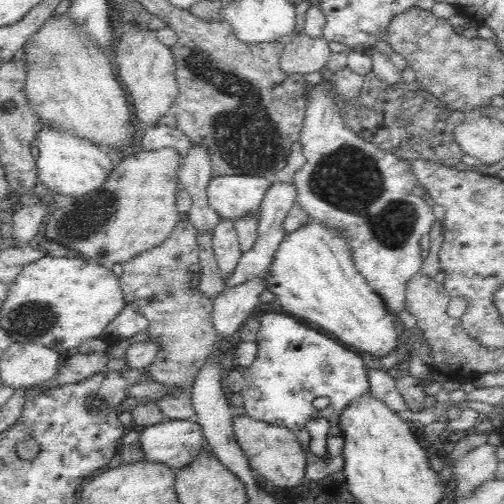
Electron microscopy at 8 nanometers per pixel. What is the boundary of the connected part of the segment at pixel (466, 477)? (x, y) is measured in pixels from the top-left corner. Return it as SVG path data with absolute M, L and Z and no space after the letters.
M486 443L470 450L455 462L453 472L456 480L456 494L468 496L481 484L495 477L499 460L496 457L496 447Z

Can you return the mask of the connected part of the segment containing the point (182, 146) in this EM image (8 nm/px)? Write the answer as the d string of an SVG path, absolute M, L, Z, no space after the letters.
M156 125L144 129L140 144L144 151L155 151L161 148L176 149L183 156L191 149L191 142L182 131L166 125Z

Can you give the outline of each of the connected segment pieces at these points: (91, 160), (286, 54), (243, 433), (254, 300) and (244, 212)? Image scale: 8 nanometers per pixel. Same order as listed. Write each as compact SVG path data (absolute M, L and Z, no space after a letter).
M41 122L34 143L39 150L39 156L36 159L37 180L54 194L70 196L77 200L85 199L103 190L107 177L115 168L108 152L101 146L82 140L69 132L47 128Z
M300 32L290 43L285 44L278 65L286 74L323 72L331 53L328 43L321 36L310 37Z
M246 413L242 417L234 414L232 428L251 469L262 482L269 486L269 489L289 488L292 490L292 488L298 488L306 481L307 461L301 444L291 430L254 420Z
M257 276L251 281L235 287L225 289L213 301L213 324L220 339L229 339L237 335L238 330L245 324L245 321L256 312L256 307L261 304L260 294L266 290L264 276Z
M224 176L212 179L207 189L207 196L210 207L218 213L219 219L236 221L249 215L256 215L261 211L261 205L266 197L265 192L271 188L271 179L269 177L254 176Z

